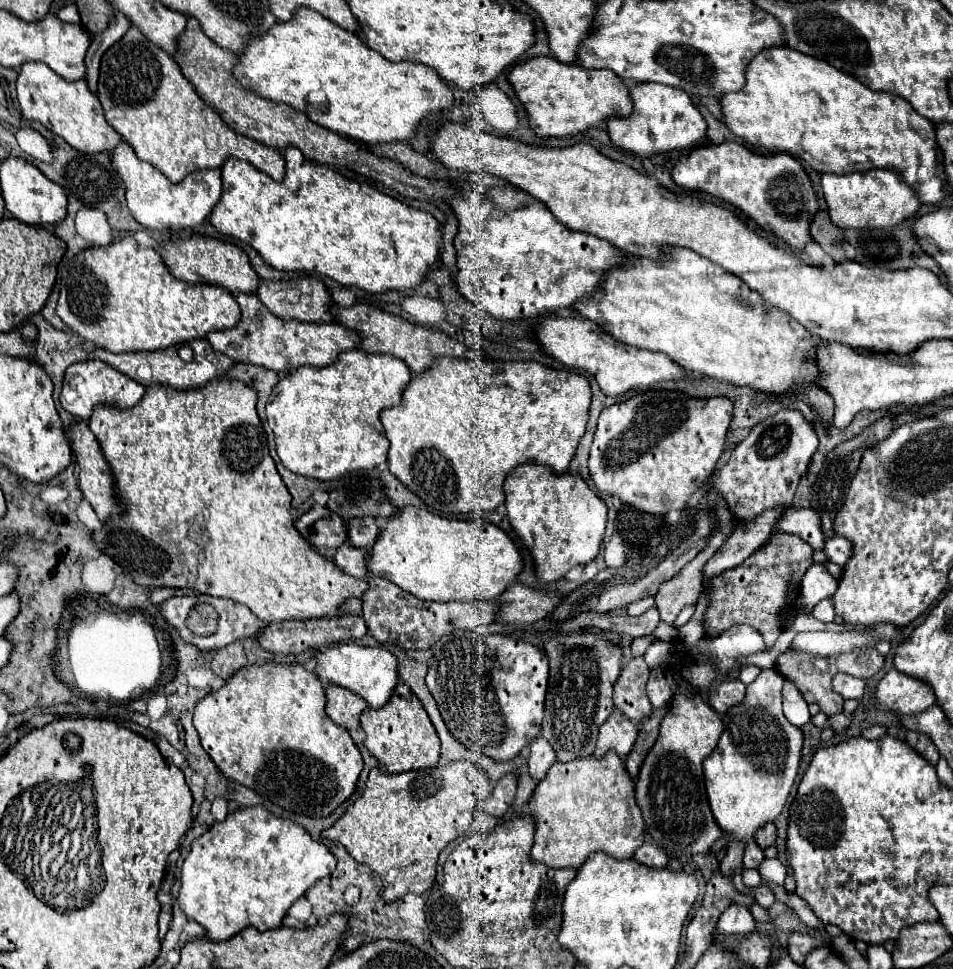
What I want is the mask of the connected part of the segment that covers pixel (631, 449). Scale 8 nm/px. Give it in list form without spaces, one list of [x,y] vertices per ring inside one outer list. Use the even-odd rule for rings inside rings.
[[[650,389],[638,393],[626,401],[606,407],[598,417],[598,429],[594,435],[588,467],[590,477],[600,493],[618,495],[624,503],[638,507],[652,515],[666,515],[668,511],[680,511],[686,507],[692,493],[696,493],[704,481],[712,475],[724,445],[732,419],[732,401],[724,395],[708,399],[690,397],[682,391]]]

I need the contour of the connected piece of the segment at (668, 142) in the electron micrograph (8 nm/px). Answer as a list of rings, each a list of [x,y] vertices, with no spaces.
[[[638,83],[630,89],[630,99],[634,107],[628,117],[606,119],[606,129],[614,145],[634,151],[640,157],[650,157],[660,151],[688,151],[706,137],[706,121],[682,89],[662,83]]]

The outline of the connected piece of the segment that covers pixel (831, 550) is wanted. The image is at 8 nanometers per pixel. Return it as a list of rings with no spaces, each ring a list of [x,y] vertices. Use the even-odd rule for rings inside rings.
[[[834,535],[832,539],[826,541],[826,549],[824,549],[830,557],[832,563],[838,563],[838,565],[846,565],[846,561],[850,559],[850,553],[854,551],[854,545],[850,541],[846,541],[846,537],[840,537],[840,535]]]

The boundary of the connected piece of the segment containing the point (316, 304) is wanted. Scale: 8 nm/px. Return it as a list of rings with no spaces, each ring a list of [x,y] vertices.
[[[298,277],[298,279],[290,279],[290,281],[266,281],[266,279],[262,279],[256,295],[270,313],[274,313],[282,319],[298,319],[298,321],[310,321],[310,323],[334,321],[334,317],[330,313],[332,297],[326,291],[324,283],[316,277]]]

